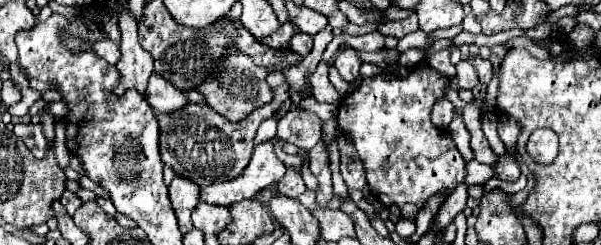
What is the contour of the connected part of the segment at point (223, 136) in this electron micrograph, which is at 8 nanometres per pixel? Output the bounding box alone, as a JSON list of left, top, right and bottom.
[156,73,290,187]

